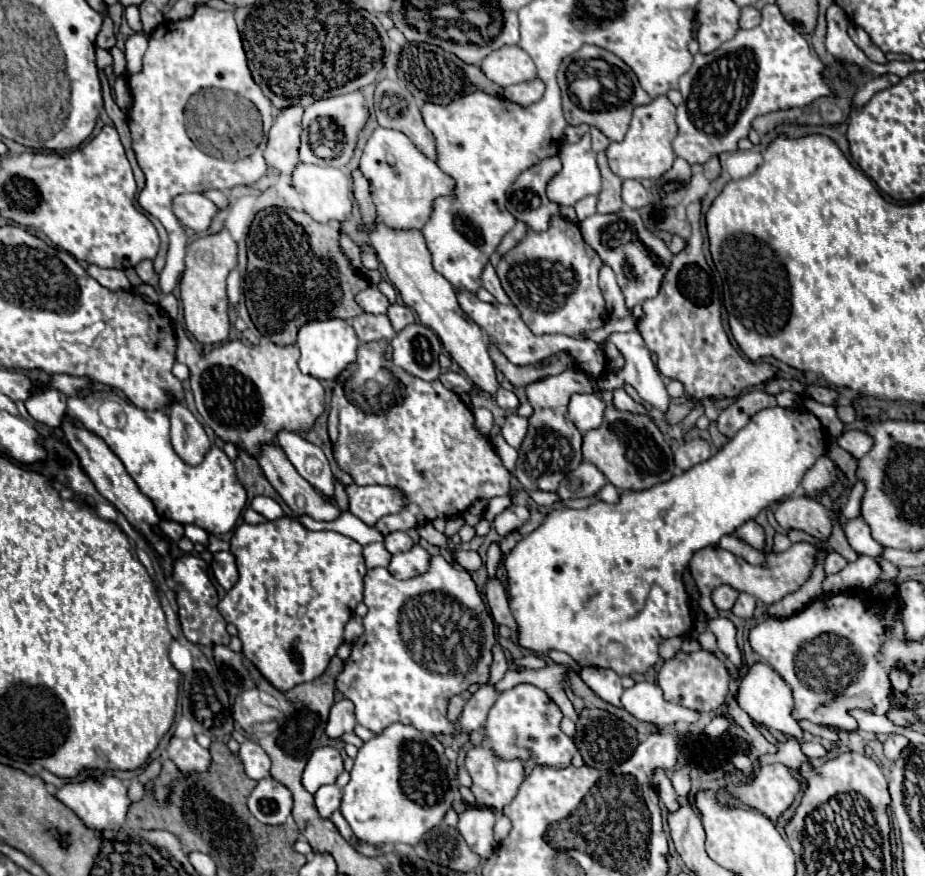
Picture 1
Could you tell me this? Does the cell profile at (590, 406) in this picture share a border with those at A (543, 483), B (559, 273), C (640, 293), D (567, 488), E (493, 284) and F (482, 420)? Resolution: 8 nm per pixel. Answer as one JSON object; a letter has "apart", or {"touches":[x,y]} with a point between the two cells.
{"A":{"touches":[568,409]},"B":"apart","C":"apart","D":"apart","E":"apart","F":"apart"}

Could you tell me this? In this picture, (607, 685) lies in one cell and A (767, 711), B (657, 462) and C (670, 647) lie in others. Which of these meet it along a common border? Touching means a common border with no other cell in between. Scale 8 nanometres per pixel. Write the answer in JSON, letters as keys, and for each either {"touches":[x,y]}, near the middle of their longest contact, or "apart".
{"A":"apart","B":"apart","C":"apart"}

